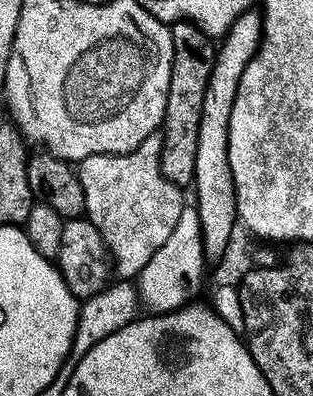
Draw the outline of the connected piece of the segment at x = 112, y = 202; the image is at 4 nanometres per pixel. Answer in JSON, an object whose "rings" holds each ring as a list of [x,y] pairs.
{"rings":[[[156,131],[148,135],[137,148],[128,153],[102,153],[87,155],[84,161],[78,162],[77,172],[81,179],[81,187],[85,191],[85,216],[87,220],[101,231],[101,239],[105,239],[108,251],[111,252],[113,273],[119,279],[135,279],[153,259],[153,251],[173,235],[173,227],[177,227],[177,219],[181,219],[181,211],[185,207],[184,190],[174,185],[161,171],[161,151],[163,150],[163,134]]]}

